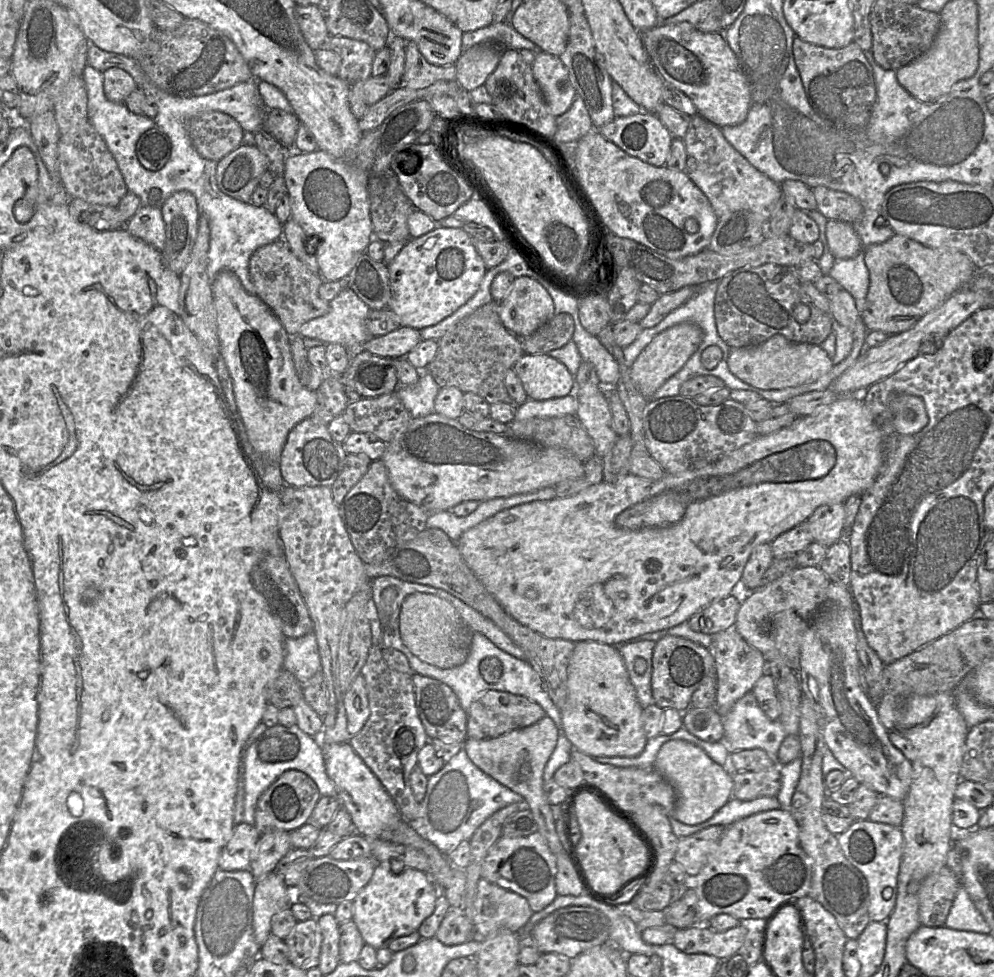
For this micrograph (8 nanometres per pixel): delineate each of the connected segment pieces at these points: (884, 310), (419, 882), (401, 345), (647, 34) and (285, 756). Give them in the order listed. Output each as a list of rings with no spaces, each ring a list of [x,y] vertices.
[[[900,234],[868,246],[864,257],[870,282],[862,319],[868,331],[881,331],[888,336],[907,331],[951,295],[969,288],[977,270],[959,250],[934,249]]]
[[[381,862],[377,864],[371,880],[353,900],[352,921],[356,924],[366,945],[377,950],[388,948],[393,940],[418,930],[421,923],[434,912],[438,895],[439,889],[428,874],[413,868],[405,868],[401,873],[395,874],[388,863]]]
[[[401,326],[386,335],[371,337],[363,345],[363,350],[379,357],[402,358],[406,357],[421,341],[419,330]]]
[[[660,23],[641,32],[640,37],[662,81],[686,94],[704,119],[720,128],[746,119],[751,104],[748,80],[723,32],[705,33],[688,23]]]
[[[286,733],[276,737],[264,738],[258,742],[257,756],[263,763],[279,763],[293,760],[300,748],[297,737]]]

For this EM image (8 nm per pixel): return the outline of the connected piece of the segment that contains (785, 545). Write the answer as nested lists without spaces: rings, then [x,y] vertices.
[[[804,521],[775,538],[771,544],[774,558],[796,557],[814,541],[808,521]]]

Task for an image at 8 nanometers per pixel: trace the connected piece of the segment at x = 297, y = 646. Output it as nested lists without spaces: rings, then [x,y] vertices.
[[[314,633],[299,638],[285,638],[283,669],[291,672],[302,685],[321,670]]]

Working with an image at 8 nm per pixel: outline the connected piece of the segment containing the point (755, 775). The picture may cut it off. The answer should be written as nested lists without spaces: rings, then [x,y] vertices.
[[[779,765],[758,772],[736,772],[733,784],[733,797],[742,801],[761,797],[777,798],[781,788]]]

